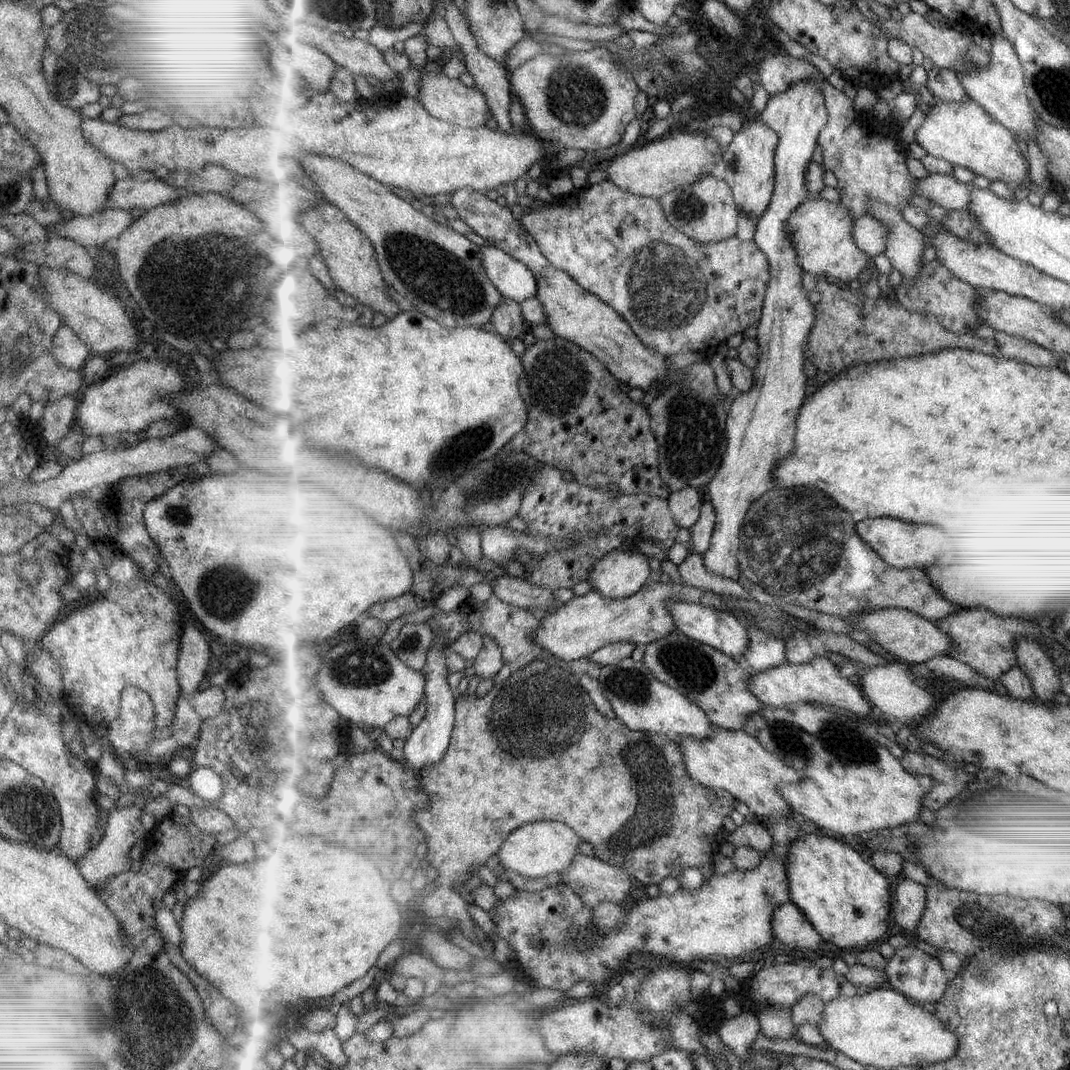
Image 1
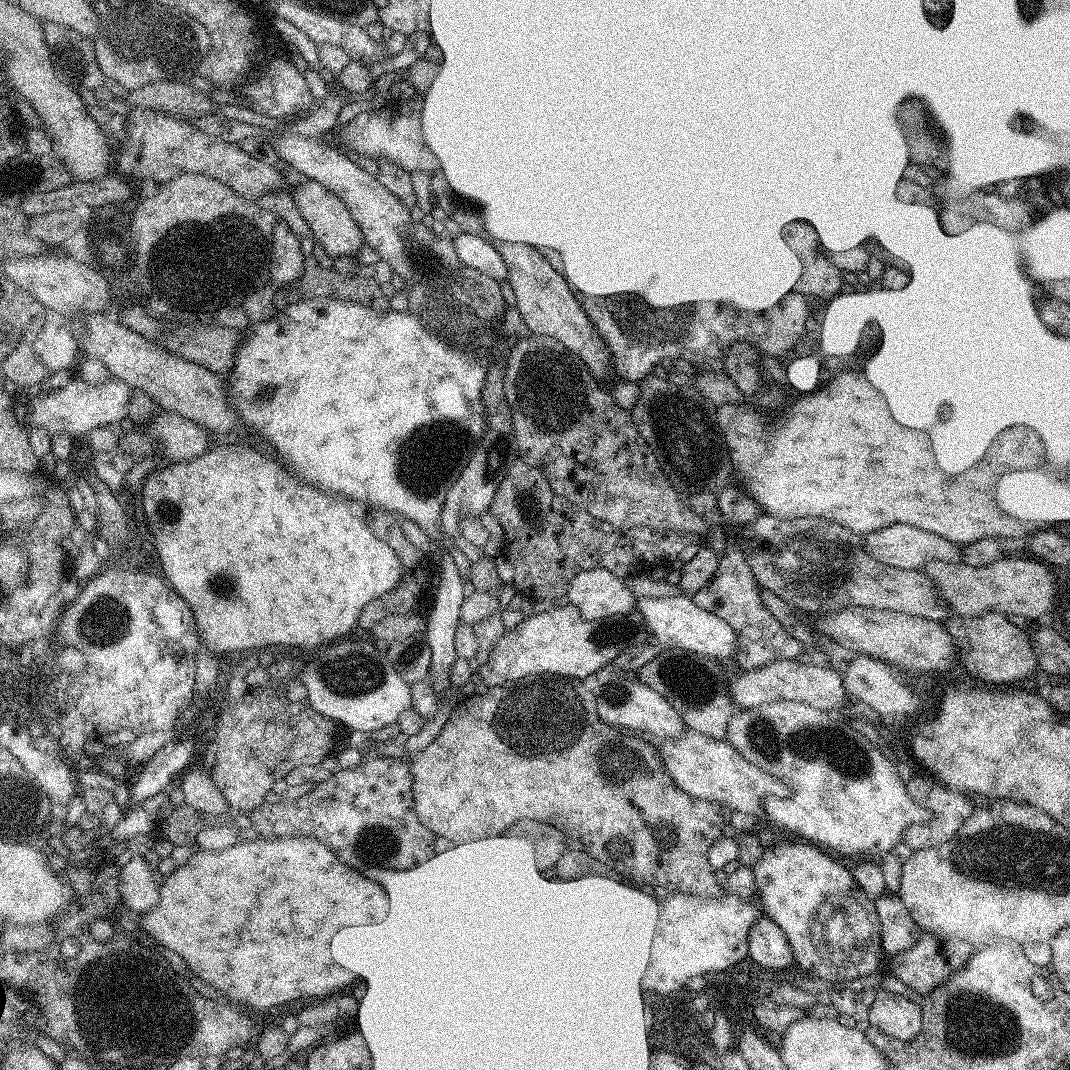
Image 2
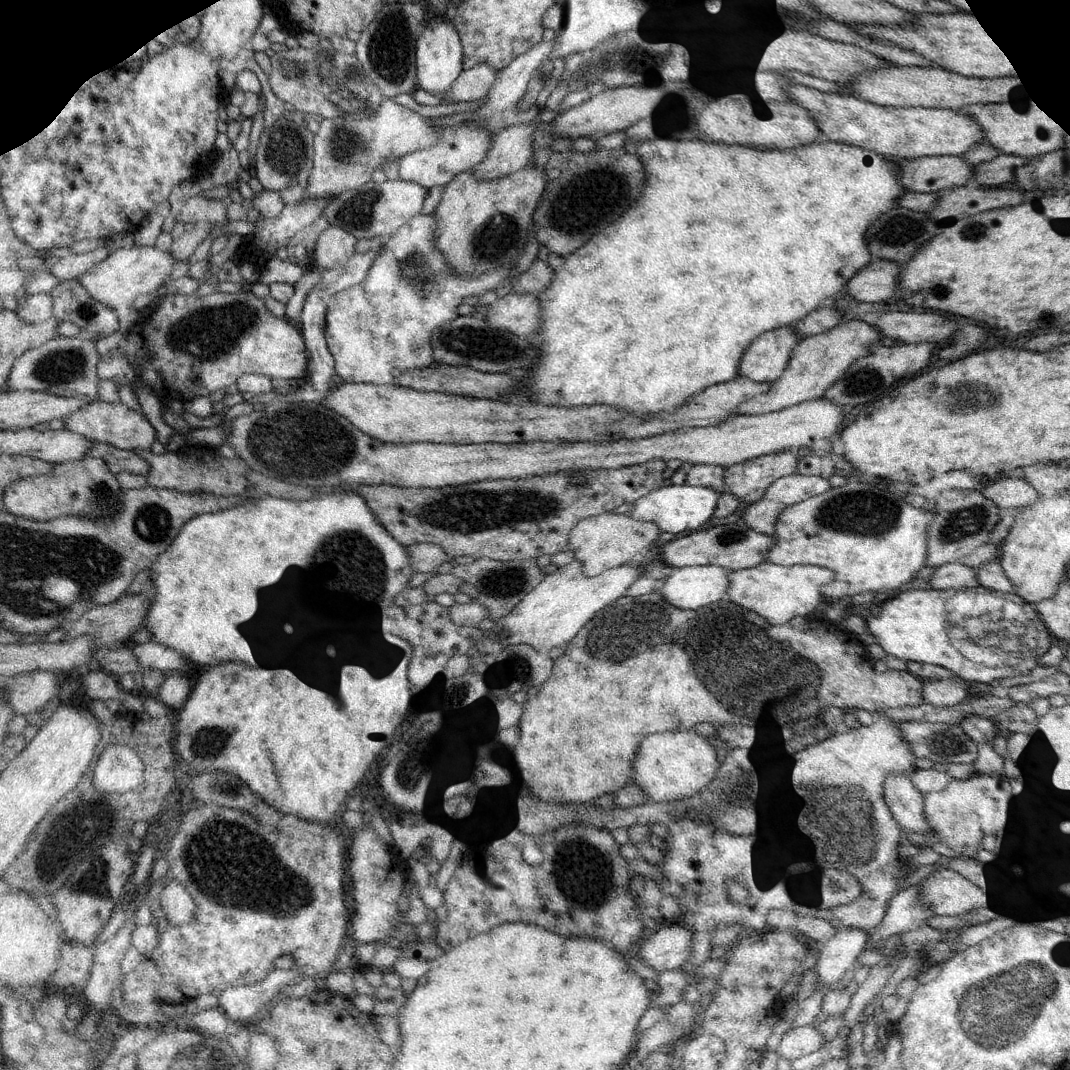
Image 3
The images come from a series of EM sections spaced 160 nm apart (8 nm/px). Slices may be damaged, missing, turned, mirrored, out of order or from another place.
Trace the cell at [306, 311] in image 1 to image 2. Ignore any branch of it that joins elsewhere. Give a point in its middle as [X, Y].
[317, 283]

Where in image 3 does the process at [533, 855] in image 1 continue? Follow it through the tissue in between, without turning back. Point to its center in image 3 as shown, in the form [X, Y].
[679, 763]

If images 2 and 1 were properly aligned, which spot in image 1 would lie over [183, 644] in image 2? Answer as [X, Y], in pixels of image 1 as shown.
[175, 642]

